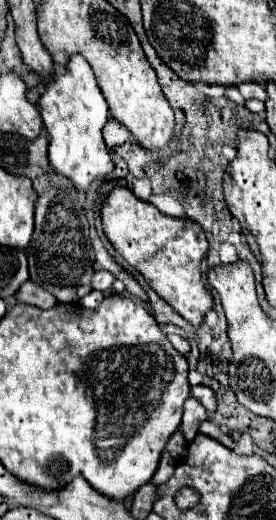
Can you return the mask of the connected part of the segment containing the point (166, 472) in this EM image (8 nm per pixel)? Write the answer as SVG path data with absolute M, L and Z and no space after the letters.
M163 452L161 462L159 462L159 468L155 470L155 474L153 474L153 478L151 478L149 482L155 484L155 486L159 486L159 484L167 482L167 480L173 476L173 470L175 470L175 462L173 462L173 458L169 456L169 452Z

